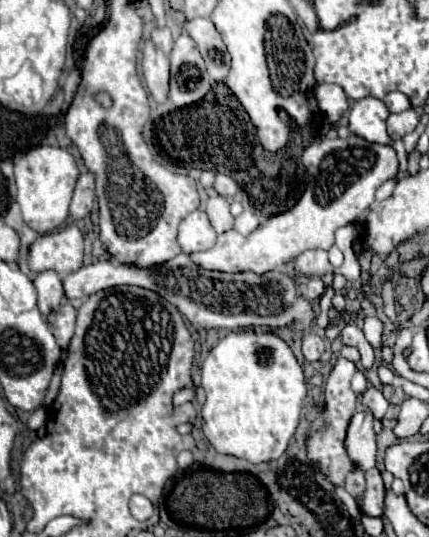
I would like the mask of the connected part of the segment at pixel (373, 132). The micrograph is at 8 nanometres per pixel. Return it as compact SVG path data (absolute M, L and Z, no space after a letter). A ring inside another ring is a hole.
M362 98L350 110L350 132L366 138L368 142L378 142L392 146L398 156L399 170L407 171L408 163L403 140L390 140L386 134L388 106L378 98Z

